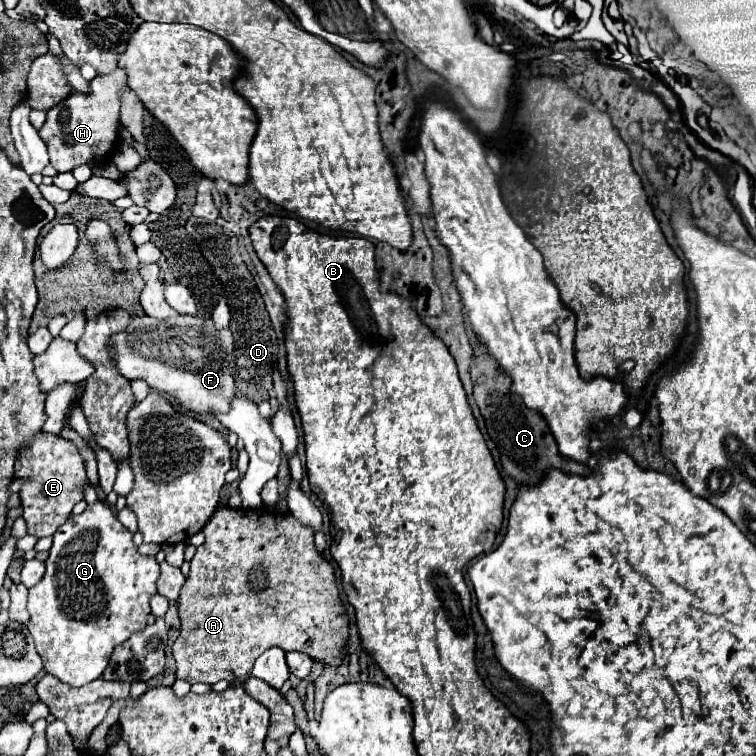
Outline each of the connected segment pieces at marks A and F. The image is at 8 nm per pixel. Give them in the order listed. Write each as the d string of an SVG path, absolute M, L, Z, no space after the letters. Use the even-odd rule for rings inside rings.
M268 507L218 509L202 531L206 541L190 561L190 575L178 599L182 629L172 647L178 665L176 679L212 685L220 679L234 681L234 677L246 677L254 661L270 647L306 653L326 667L342 665L348 643L348 613L338 593L334 567L314 545L314 531L308 531L292 515L280 515Z
M190 315L152 319L134 317L128 327L112 335L108 351L120 375L126 379L144 379L152 389L176 397L196 413L226 413L234 393L234 337L230 329L218 331L212 319Z

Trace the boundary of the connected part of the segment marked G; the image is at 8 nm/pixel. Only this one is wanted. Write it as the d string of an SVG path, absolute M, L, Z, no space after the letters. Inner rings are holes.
M98 501L88 505L82 515L72 515L54 533L50 557L46 559L46 573L28 595L28 629L34 637L36 651L44 661L44 671L70 687L82 687L102 677L114 647L146 627L146 619L150 615L150 597L156 593L158 577L158 561L138 553L136 545L132 543L132 533L118 521L116 513L112 513L106 503Z

